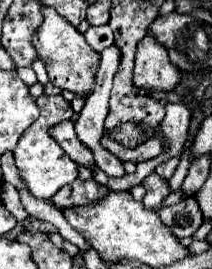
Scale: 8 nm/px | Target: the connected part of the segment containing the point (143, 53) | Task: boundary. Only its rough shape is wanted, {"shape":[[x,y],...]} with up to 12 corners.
{"shape":[[147,33],[137,47],[133,83],[171,91],[179,71]]}

